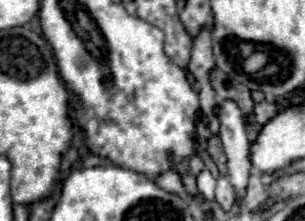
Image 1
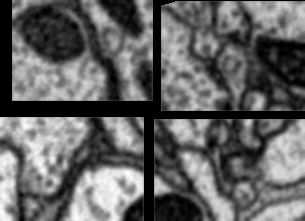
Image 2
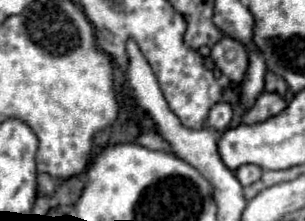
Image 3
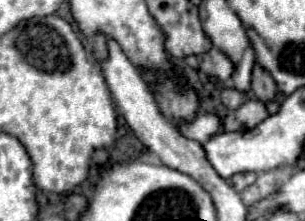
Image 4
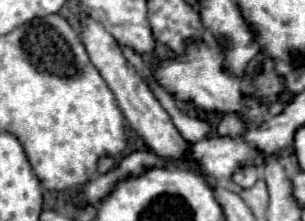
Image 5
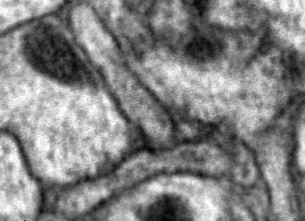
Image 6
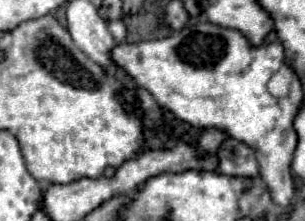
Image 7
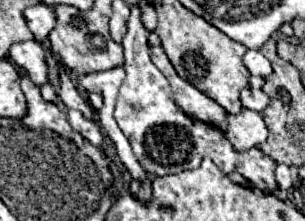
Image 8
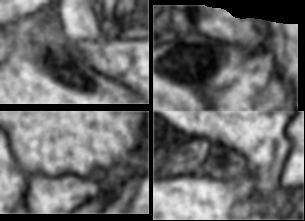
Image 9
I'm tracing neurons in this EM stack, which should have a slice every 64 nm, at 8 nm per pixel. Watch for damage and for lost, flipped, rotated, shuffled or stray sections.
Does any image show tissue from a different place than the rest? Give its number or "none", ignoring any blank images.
8

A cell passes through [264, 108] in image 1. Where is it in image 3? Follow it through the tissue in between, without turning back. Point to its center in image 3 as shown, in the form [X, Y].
[268, 105]

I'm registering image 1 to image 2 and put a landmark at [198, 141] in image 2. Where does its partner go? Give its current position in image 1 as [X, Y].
[180, 139]

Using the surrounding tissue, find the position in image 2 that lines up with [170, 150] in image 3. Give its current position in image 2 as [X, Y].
[168, 170]

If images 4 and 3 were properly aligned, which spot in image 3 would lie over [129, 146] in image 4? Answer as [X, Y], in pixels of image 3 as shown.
[137, 135]

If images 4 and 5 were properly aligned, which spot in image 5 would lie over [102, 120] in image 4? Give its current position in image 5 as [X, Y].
[102, 120]

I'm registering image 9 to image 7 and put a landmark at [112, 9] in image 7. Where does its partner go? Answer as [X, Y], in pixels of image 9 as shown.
[106, 8]

